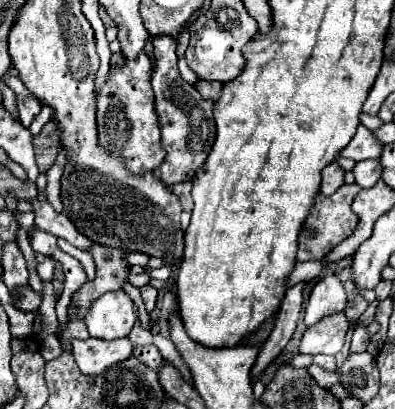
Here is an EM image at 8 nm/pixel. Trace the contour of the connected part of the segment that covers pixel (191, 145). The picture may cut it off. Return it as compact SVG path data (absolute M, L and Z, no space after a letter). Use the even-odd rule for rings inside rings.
M155 35L153 37L157 67L151 77L153 93L155 93L155 109L161 123L161 143L167 151L165 161L159 167L159 179L171 187L175 183L191 181L197 169L205 163L213 141L215 141L215 123L213 123L213 101L201 99L193 85L181 79L177 69L177 39L171 35Z

